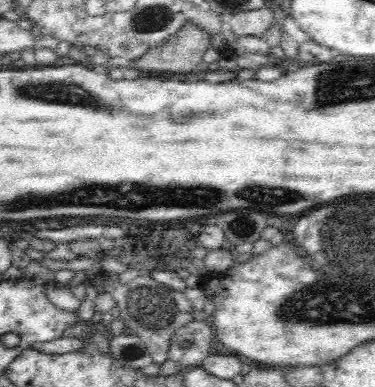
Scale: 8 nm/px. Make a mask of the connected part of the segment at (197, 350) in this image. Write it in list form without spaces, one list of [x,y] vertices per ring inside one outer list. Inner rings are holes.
[[[204,321],[185,323],[168,339],[166,360],[172,361],[181,371],[198,368],[204,359],[214,353],[214,339],[210,325]]]

